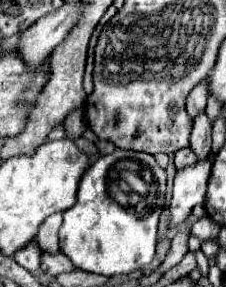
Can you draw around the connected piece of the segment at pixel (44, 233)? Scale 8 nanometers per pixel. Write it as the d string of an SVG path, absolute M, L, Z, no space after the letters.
M53 213L45 219L45 223L41 223L35 241L39 243L41 251L49 251L49 253L59 253L59 239L57 239L57 231L61 227L63 221L63 213Z

